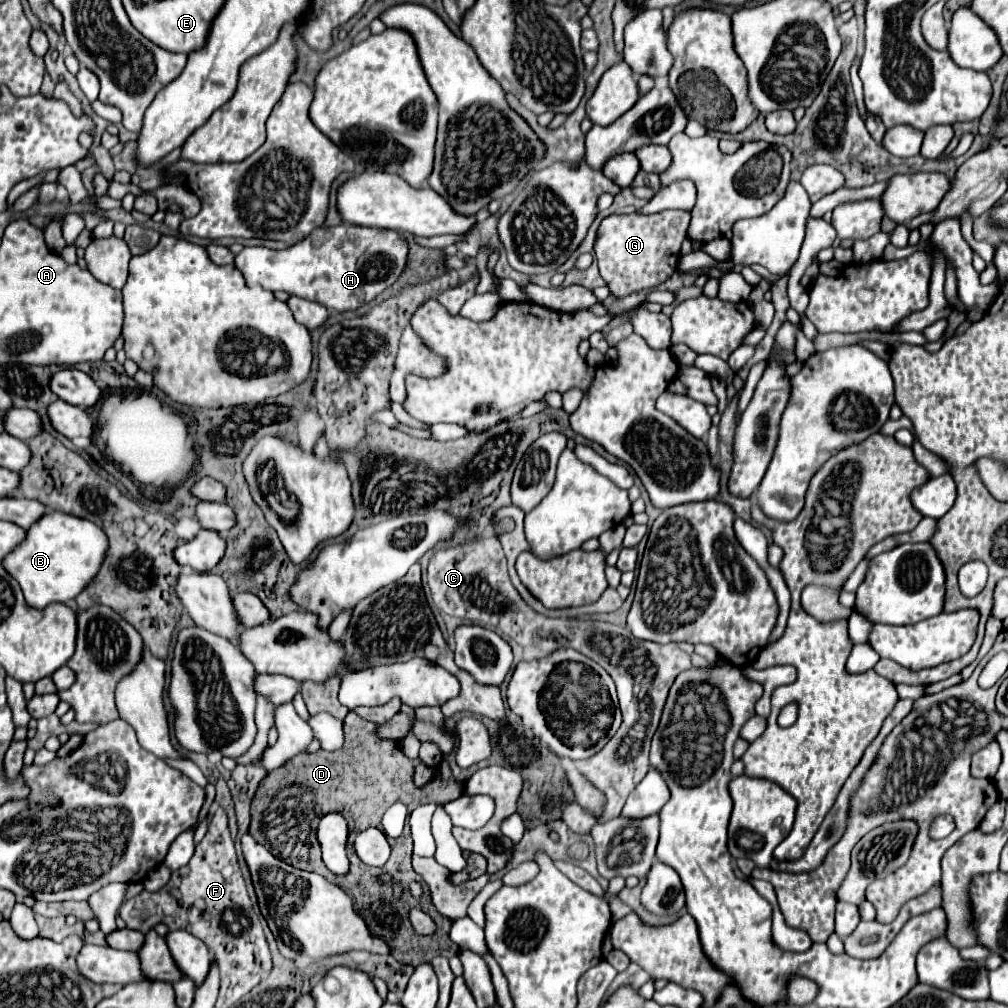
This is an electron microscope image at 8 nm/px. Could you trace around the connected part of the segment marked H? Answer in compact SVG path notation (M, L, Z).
M338 225L338 227L318 227L312 231L304 241L282 249L272 251L266 247L244 247L236 257L234 265L240 269L248 285L260 285L268 291L286 291L288 295L304 297L316 301L334 311L354 311L364 303L372 301L378 293L388 289L404 271L408 255L408 243L390 229L376 229L376 227L356 227L356 225Z

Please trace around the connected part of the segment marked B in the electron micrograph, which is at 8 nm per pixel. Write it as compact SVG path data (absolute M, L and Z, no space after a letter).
M48 511L36 525L28 527L24 541L2 559L2 567L20 583L26 603L34 609L44 609L54 601L72 601L98 573L106 549L108 539L104 531L92 521L60 511Z

